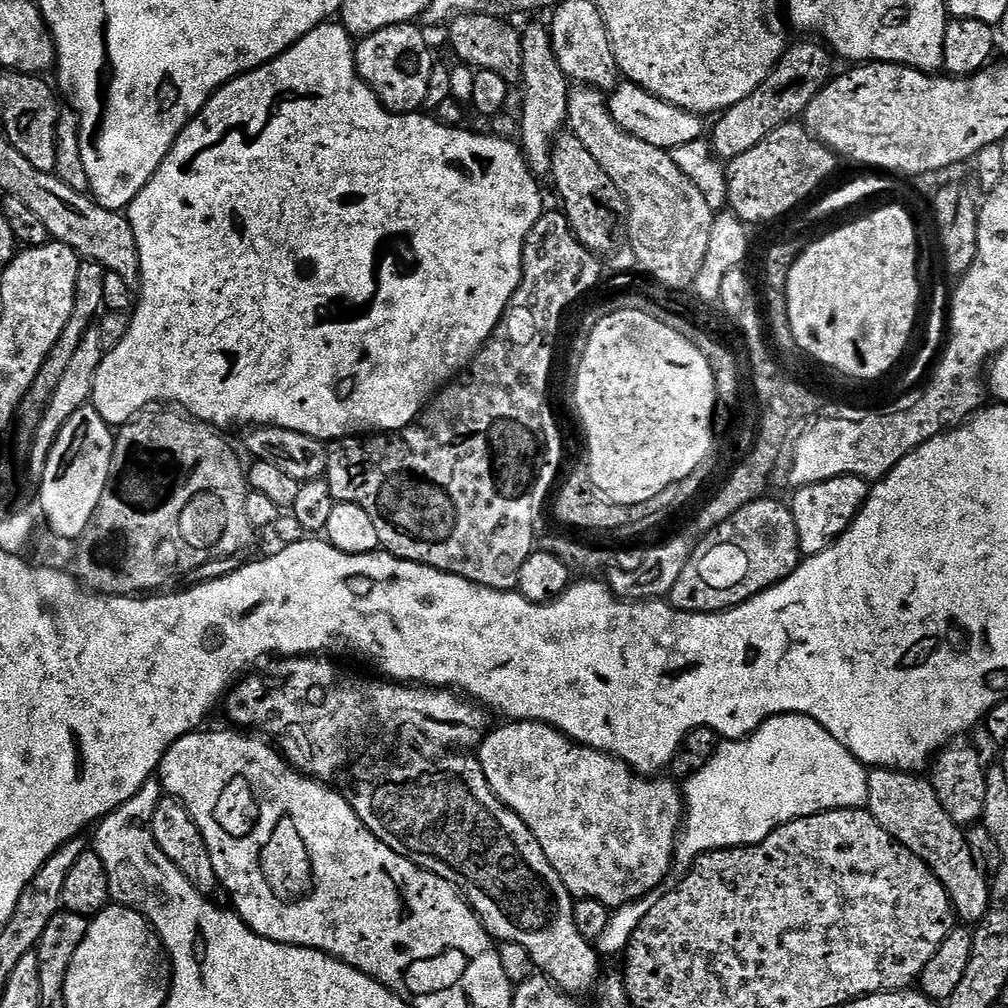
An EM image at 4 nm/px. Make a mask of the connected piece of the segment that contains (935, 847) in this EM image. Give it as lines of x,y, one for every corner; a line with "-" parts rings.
872,768
868,773
866,807
882,830
886,830
897,842
926,862
931,872
942,882
957,917
966,924
979,923
992,906
991,885
987,873
981,871
971,857
965,829
955,824
946,810
942,810
932,789
931,779
891,768

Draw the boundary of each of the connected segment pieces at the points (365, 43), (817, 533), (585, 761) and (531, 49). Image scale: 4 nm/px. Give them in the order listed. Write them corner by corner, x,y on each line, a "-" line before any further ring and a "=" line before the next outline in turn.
415,23
395,24
363,37
355,45
358,76
372,88
380,103
393,112
409,113
422,109
429,89
434,59
427,38
416,27
=
839,476
826,482
795,489
791,493
790,507
794,526
798,530
801,553
810,557
829,548
851,526
861,506
868,501
869,491
869,481
861,476
=
522,720
519,722
504,722
501,725
501,728
493,727
478,745
478,759
482,770
486,774
486,782
490,782
493,794
511,812
518,814
518,818
522,818
522,822
534,834
538,846
542,846
550,866
554,866
558,878
562,878
562,882
568,887
568,891
572,893
573,897
596,899
609,910
615,910
621,908
623,904
641,900
644,896
649,896
650,893
657,891
661,887
659,884
667,878
668,871
674,868
676,838
680,834
680,825
684,818
684,798
678,784
675,784
672,780
649,778
647,775
633,772
627,764
621,762
612,753
599,752
593,748
587,748
584,744
578,744
568,736
563,736
559,730
552,728
549,724
=
532,24
520,32
520,61
519,83
524,84
524,93
520,96
518,111
518,143
532,175
543,178
552,171
552,144
568,123
566,106
570,81
558,66
558,58
552,49
552,33
545,25
543,28
540,24

